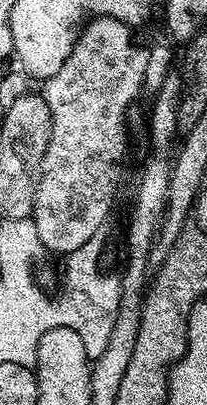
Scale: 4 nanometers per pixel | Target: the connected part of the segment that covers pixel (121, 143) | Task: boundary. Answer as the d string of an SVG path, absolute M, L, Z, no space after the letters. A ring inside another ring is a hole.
M95 17L77 37L67 63L43 82L43 96L50 109L50 139L36 175L33 190L31 218L42 241L42 247L50 253L68 255L96 233L102 232L105 220L113 209L117 188L121 185L121 156L125 153L125 116L137 96L142 96L144 72L149 50L137 45L134 30L119 19Z

